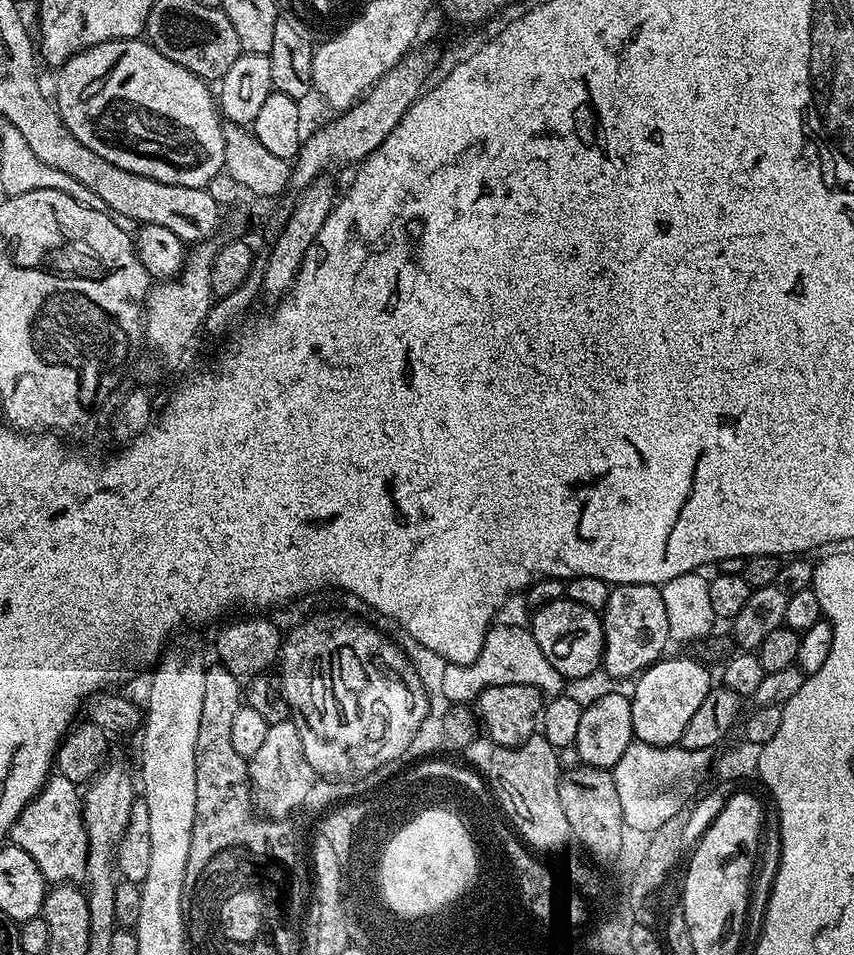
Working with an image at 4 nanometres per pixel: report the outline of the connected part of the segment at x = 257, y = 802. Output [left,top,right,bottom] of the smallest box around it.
[248,718,314,818]

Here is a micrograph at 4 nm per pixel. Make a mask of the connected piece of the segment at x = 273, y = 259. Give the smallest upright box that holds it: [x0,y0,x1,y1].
[262,174,338,298]

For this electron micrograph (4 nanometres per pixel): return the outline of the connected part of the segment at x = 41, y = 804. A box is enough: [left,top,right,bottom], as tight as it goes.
[10,775,88,885]

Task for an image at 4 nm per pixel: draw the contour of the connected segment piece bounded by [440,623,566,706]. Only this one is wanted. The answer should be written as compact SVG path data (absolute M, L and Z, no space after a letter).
M500 624L488 629L482 650L472 664L443 665L440 672L440 692L452 706L465 703L464 696L475 697L488 687L502 686L506 683L524 683L536 687L545 697L561 695L565 691L564 677L546 662L546 654L538 650L538 642L534 642L531 631L527 627L519 628L516 624Z

